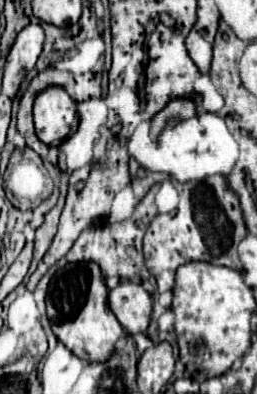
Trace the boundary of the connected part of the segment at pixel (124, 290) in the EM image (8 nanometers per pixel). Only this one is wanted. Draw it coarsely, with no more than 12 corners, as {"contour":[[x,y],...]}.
{"contour":[[135,282],[109,292],[109,306],[129,334],[147,330],[151,294]]}

